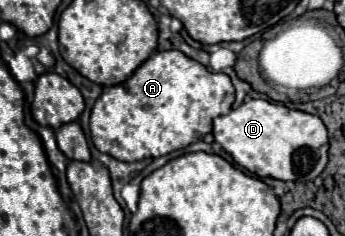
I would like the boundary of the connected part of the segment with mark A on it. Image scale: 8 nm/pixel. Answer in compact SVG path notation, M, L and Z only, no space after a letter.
M158 51L122 85L108 87L96 101L90 115L90 139L94 147L118 161L142 161L168 155L184 149L204 135L212 133L212 121L218 115L226 115L234 103L234 85L226 73L210 73L198 61L186 57L180 51Z

